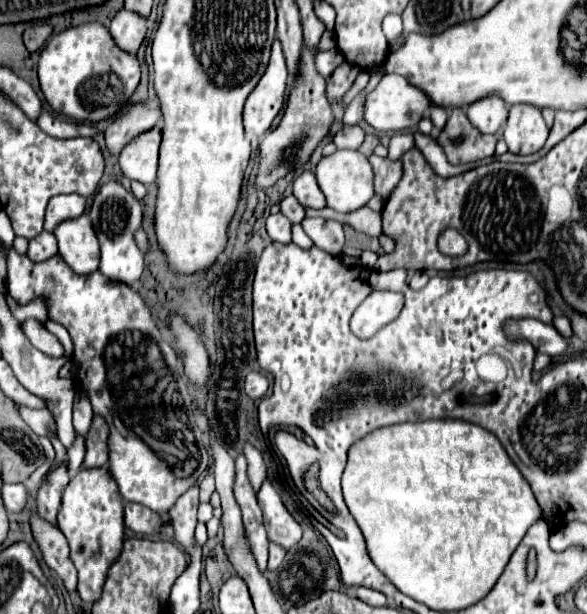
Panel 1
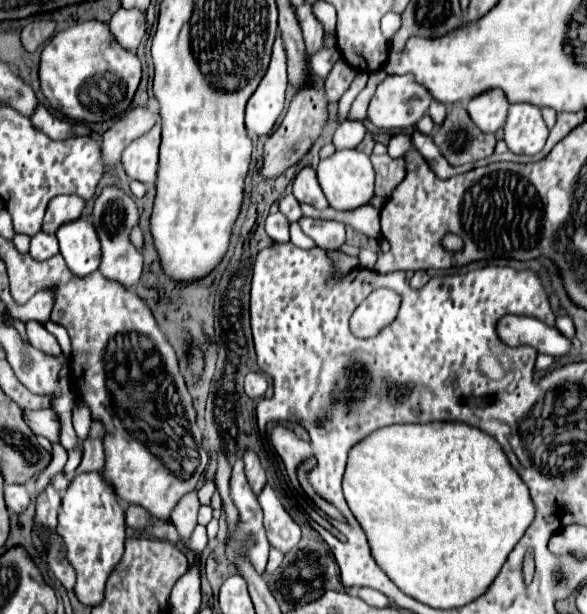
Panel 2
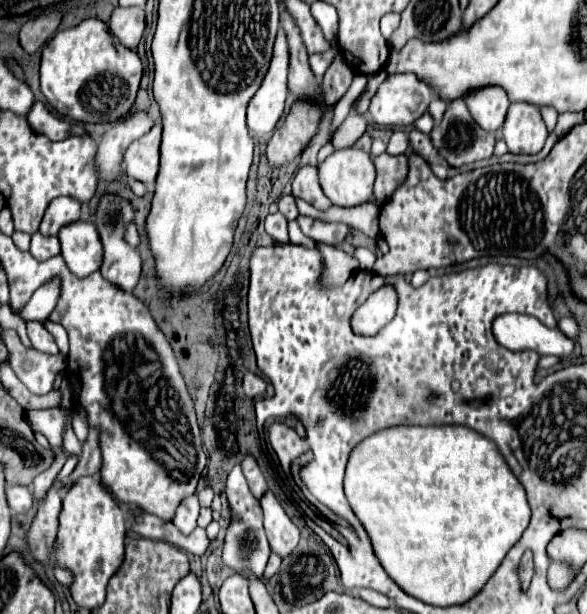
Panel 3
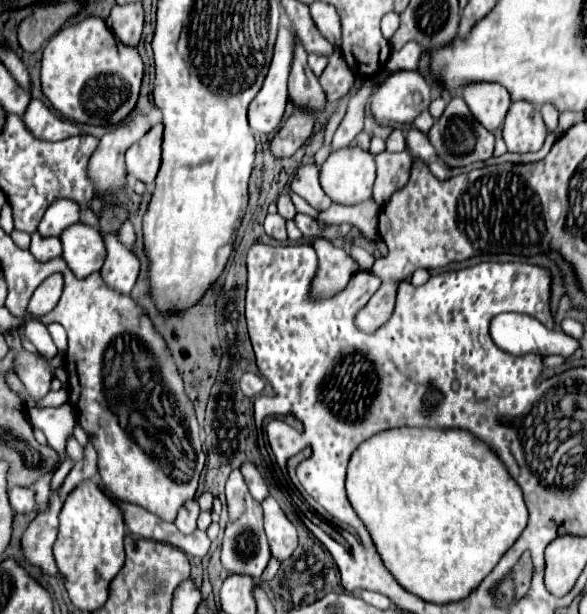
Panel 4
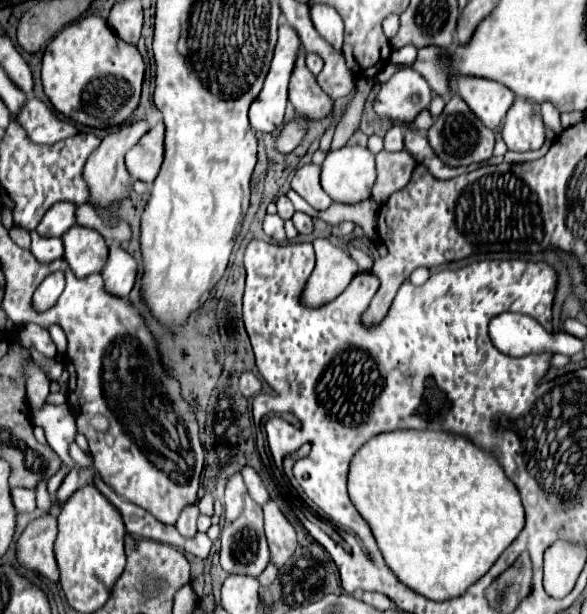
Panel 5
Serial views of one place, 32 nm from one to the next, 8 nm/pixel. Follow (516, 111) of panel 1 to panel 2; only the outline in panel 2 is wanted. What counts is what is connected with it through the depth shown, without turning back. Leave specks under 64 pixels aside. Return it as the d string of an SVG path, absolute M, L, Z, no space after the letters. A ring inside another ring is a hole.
M512 104L508 110L508 120L504 126L504 142L514 154L536 154L544 148L548 138L548 128L542 120L540 108L532 108L532 104Z

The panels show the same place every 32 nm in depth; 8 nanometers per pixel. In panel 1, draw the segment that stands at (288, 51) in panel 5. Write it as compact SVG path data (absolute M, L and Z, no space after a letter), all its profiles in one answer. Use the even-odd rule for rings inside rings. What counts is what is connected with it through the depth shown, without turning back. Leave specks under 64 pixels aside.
M274 40L268 68L244 104L244 130L248 136L262 136L272 126L272 120L282 110L286 76L286 60L280 42Z

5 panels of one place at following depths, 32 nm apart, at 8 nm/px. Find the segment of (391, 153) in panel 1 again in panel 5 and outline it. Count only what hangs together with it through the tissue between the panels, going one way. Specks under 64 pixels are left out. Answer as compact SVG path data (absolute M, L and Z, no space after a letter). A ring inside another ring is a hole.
M392 126L392 128L386 132L384 148L386 148L388 152L396 152L396 150L402 150L402 148L404 148L404 130L402 130L400 126Z

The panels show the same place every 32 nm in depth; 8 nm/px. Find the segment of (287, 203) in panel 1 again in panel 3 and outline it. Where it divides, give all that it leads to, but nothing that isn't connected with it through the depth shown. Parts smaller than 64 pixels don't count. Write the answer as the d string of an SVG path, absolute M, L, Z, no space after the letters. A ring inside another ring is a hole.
M284 194L280 200L278 200L278 208L280 212L288 218L288 220L296 220L300 216L298 208L296 208L296 200L292 194Z

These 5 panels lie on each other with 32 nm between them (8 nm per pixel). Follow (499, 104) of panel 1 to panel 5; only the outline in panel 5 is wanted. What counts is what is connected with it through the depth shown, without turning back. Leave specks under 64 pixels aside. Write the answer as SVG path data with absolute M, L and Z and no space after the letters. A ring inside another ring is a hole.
M458 80L458 94L484 126L496 128L514 102L512 92L492 80Z

